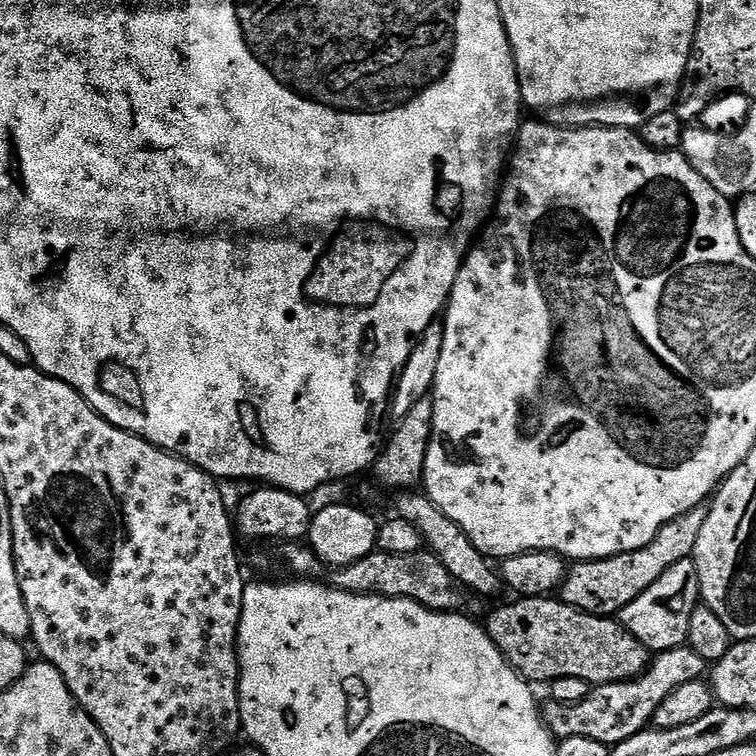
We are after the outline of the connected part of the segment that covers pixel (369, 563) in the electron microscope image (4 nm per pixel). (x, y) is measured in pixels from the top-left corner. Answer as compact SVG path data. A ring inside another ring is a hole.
M421 550L414 554L386 554L371 552L366 558L331 573L331 587L359 596L385 596L399 600L413 600L435 612L456 612L459 609L461 589L455 578L438 562L433 552Z

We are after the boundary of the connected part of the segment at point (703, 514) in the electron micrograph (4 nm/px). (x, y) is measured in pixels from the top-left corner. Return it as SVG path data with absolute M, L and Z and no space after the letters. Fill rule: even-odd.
M701 506L666 522L662 530L642 550L630 550L626 554L618 554L601 560L582 560L573 563L565 571L564 581L558 589L559 599L565 604L574 606L583 612L595 616L615 617L623 608L630 606L638 594L646 594L674 562L689 559L696 549L698 534L702 534L702 525L708 517L708 508Z

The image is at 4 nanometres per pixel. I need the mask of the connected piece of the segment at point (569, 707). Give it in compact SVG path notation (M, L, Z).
M687 646L671 648L665 652L657 652L651 657L648 669L634 680L597 684L582 698L582 702L567 704L551 698L542 704L544 725L557 741L566 738L594 738L594 742L602 742L615 746L626 742L626 738L634 738L634 734L643 732L652 723L654 710L678 690L678 686L686 686L686 682L701 679L706 672L706 662L702 654L694 654Z

